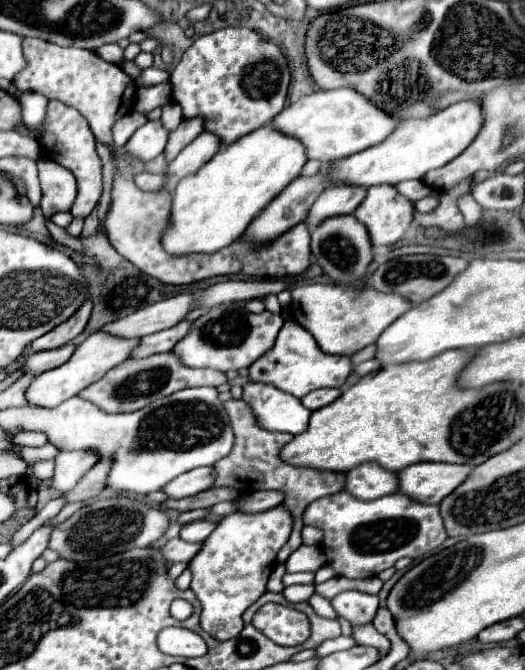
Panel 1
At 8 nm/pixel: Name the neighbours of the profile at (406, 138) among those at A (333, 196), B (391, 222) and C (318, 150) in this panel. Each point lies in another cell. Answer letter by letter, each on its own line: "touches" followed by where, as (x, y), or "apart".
A: touches (348, 183)
B: touches (382, 184)
C: touches (369, 146)

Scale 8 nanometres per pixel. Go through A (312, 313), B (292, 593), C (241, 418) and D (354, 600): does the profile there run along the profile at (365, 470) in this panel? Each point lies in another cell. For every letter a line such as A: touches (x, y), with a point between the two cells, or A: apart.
A: apart
B: apart
C: touches (346, 481)
D: apart

